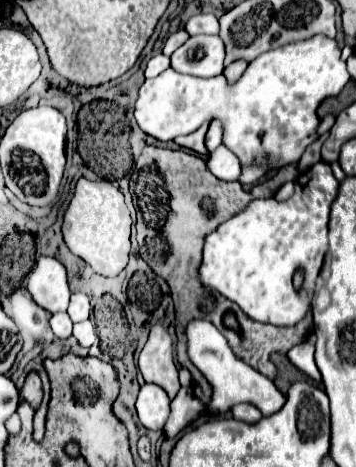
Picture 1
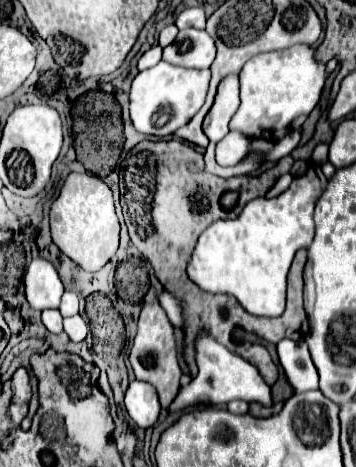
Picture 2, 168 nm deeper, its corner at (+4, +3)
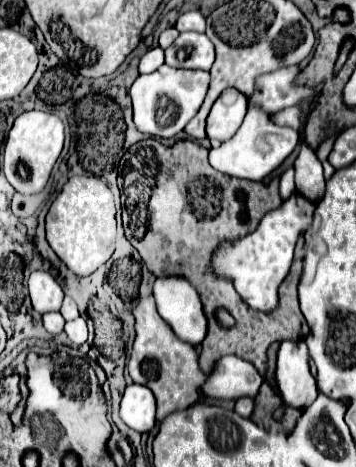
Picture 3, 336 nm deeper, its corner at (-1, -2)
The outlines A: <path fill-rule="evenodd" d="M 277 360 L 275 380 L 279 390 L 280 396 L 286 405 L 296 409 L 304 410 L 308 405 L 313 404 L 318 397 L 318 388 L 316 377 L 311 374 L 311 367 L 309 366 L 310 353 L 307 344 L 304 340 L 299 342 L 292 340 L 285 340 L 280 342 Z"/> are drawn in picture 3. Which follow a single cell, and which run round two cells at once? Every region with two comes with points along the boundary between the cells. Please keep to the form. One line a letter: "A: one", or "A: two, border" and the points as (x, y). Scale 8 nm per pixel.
A: one

